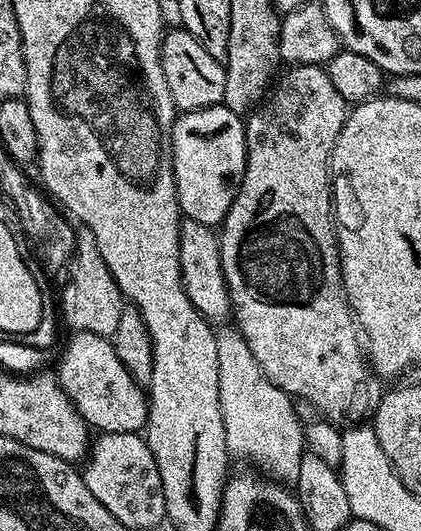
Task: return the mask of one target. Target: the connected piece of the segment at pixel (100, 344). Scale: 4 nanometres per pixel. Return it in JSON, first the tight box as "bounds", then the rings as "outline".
{"bounds":[55,331,149,434],"outline":[[[78,331],[70,334],[69,344],[61,355],[61,364],[55,368],[57,383],[67,393],[75,409],[98,432],[131,434],[140,432],[149,421],[147,391],[123,369],[119,353],[106,336]]]}

